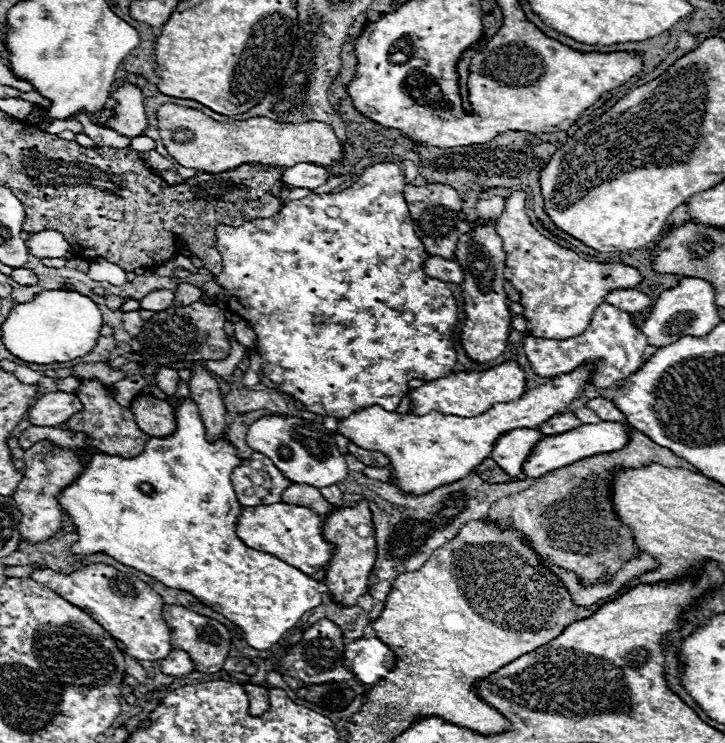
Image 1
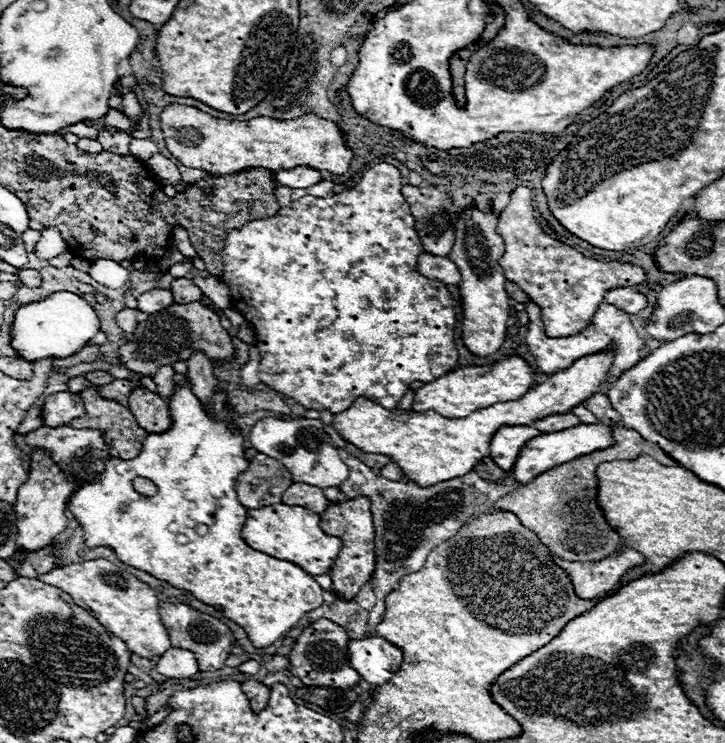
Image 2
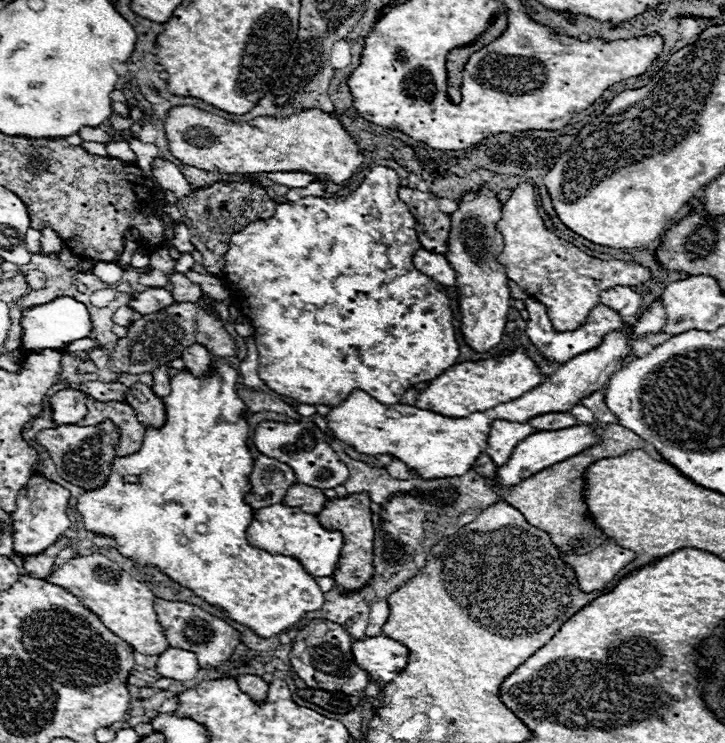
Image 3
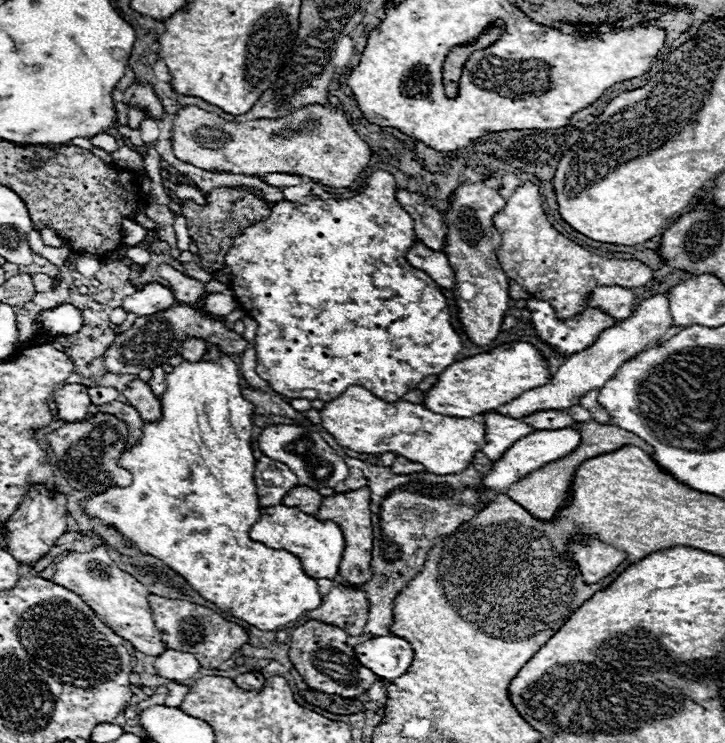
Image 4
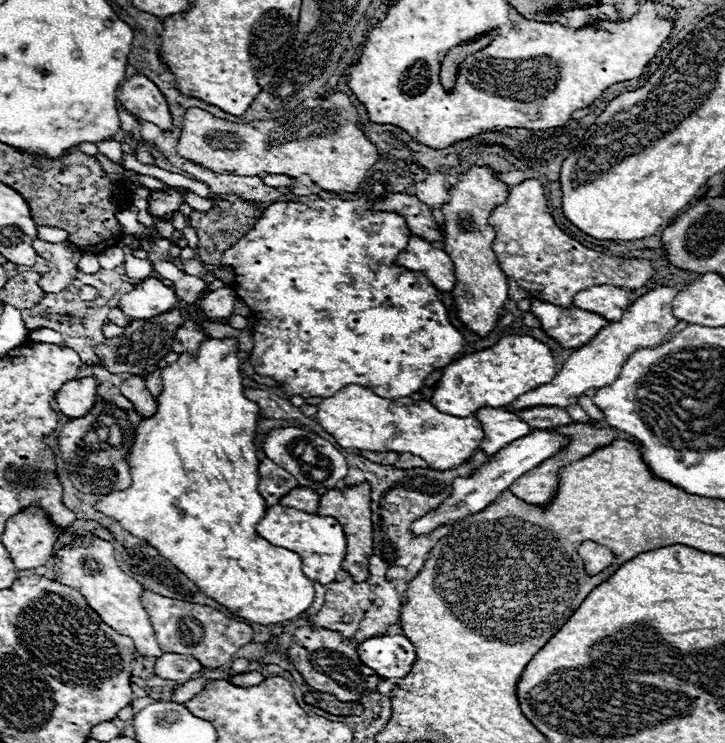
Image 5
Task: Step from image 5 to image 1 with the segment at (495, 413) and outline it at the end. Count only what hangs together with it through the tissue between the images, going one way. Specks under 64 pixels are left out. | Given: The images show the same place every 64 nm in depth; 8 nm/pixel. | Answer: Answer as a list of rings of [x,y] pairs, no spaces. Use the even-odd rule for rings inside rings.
[[[516,428],[516,432],[506,432],[504,436],[500,436],[500,440],[496,440],[496,448],[492,448],[490,458],[496,460],[496,464],[500,464],[500,468],[504,468],[504,472],[508,472],[508,476],[520,478],[522,462],[526,460],[532,446],[540,438],[542,438],[542,434],[538,430]]]

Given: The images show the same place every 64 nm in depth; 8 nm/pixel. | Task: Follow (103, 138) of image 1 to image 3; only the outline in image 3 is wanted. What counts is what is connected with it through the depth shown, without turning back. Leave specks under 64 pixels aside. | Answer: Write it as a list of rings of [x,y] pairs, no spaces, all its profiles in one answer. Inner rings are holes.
[[[124,140],[108,144],[106,150],[108,150],[110,158],[120,158],[124,164],[136,164],[136,154],[130,150],[128,142],[124,142]]]

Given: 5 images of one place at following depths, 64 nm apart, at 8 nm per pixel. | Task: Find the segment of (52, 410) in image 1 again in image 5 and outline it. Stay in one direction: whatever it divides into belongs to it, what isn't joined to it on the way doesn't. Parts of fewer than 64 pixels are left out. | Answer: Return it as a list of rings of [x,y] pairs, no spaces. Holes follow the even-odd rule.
[[[94,376],[68,380],[62,384],[62,388],[56,392],[56,404],[62,414],[68,418],[80,418],[86,416],[96,400],[98,392],[98,380]]]

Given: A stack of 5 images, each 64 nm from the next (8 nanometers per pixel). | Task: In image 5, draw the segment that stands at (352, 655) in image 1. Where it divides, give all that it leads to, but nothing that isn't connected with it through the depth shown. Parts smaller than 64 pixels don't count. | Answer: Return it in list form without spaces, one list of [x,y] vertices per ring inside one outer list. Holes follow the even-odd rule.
[[[376,636],[358,644],[360,660],[380,678],[404,678],[416,660],[416,648],[406,636]]]

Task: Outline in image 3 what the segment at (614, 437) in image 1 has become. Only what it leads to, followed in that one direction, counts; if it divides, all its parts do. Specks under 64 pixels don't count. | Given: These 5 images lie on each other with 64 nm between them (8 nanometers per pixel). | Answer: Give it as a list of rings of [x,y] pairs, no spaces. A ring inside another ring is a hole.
[[[576,424],[572,428],[564,428],[564,430],[552,430],[552,432],[536,432],[528,438],[524,438],[516,448],[514,448],[514,456],[510,456],[510,460],[502,466],[498,466],[498,472],[494,476],[496,484],[498,486],[514,486],[526,478],[530,478],[532,474],[552,466],[552,464],[558,464],[586,448],[590,448],[592,444],[596,444],[596,436],[592,434],[592,428],[590,426],[584,426],[584,424]]]

